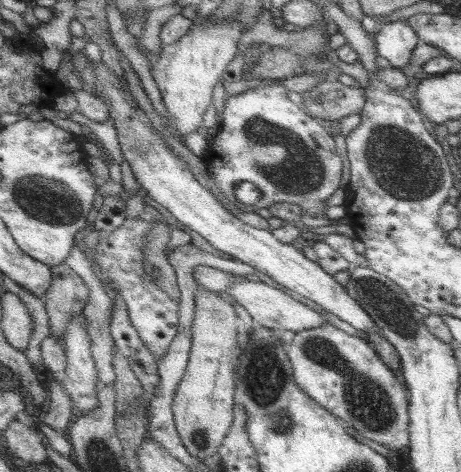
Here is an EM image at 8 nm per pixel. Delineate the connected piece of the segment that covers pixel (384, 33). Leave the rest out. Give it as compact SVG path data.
M405 20L385 22L374 37L378 55L385 57L392 67L410 64L412 51L420 42L414 29Z

